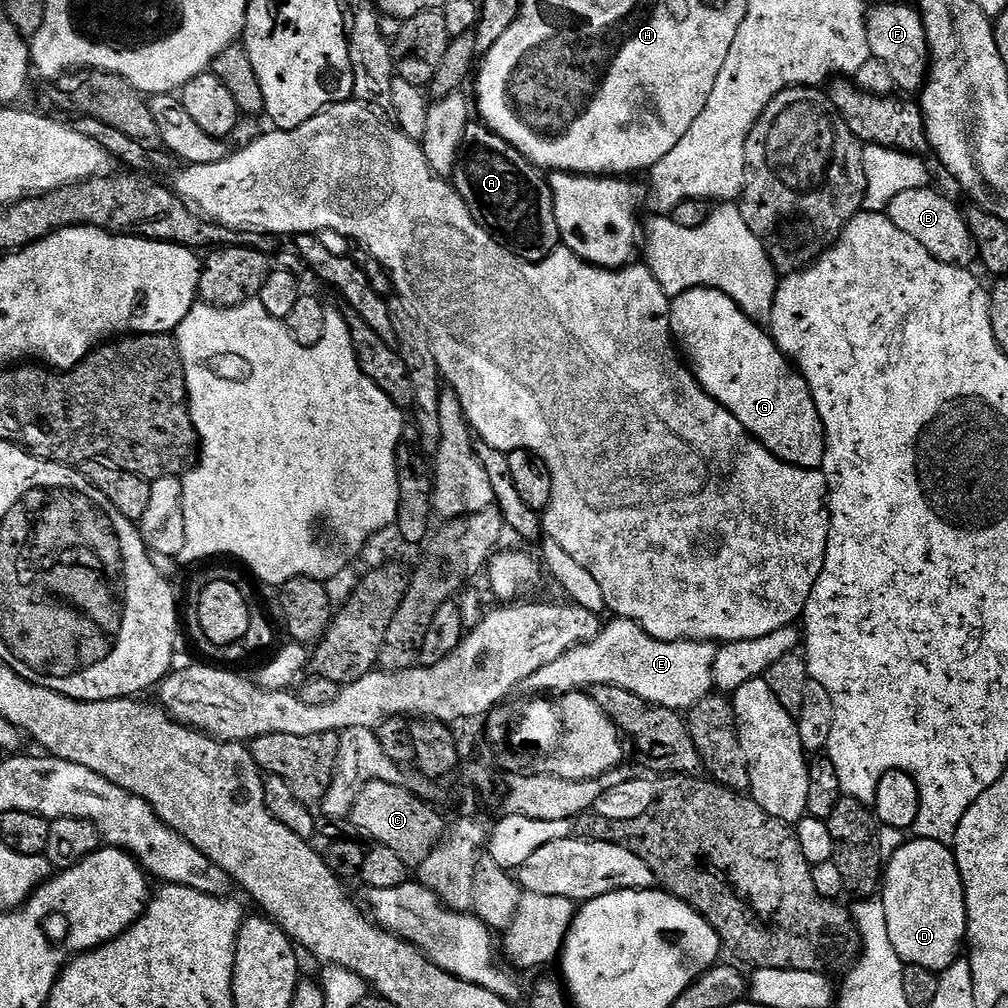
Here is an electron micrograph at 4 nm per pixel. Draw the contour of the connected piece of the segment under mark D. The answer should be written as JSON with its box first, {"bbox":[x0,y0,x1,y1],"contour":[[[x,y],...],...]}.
{"bbox":[882,839,968,974],"contour":[[[911,839],[912,840],[906,841],[901,848],[894,849],[892,856],[890,852],[882,869],[882,899],[884,902],[884,909],[886,910],[886,930],[890,930],[890,942],[893,944],[894,950],[900,956],[900,959],[904,961],[905,965],[913,964],[914,966],[926,966],[926,970],[939,974],[948,969],[948,967],[956,961],[966,944],[966,937],[968,935],[968,915],[966,914],[964,887],[962,886],[962,878],[958,870],[955,851],[953,851],[949,845],[943,844],[942,842],[934,842],[933,840]]]}

